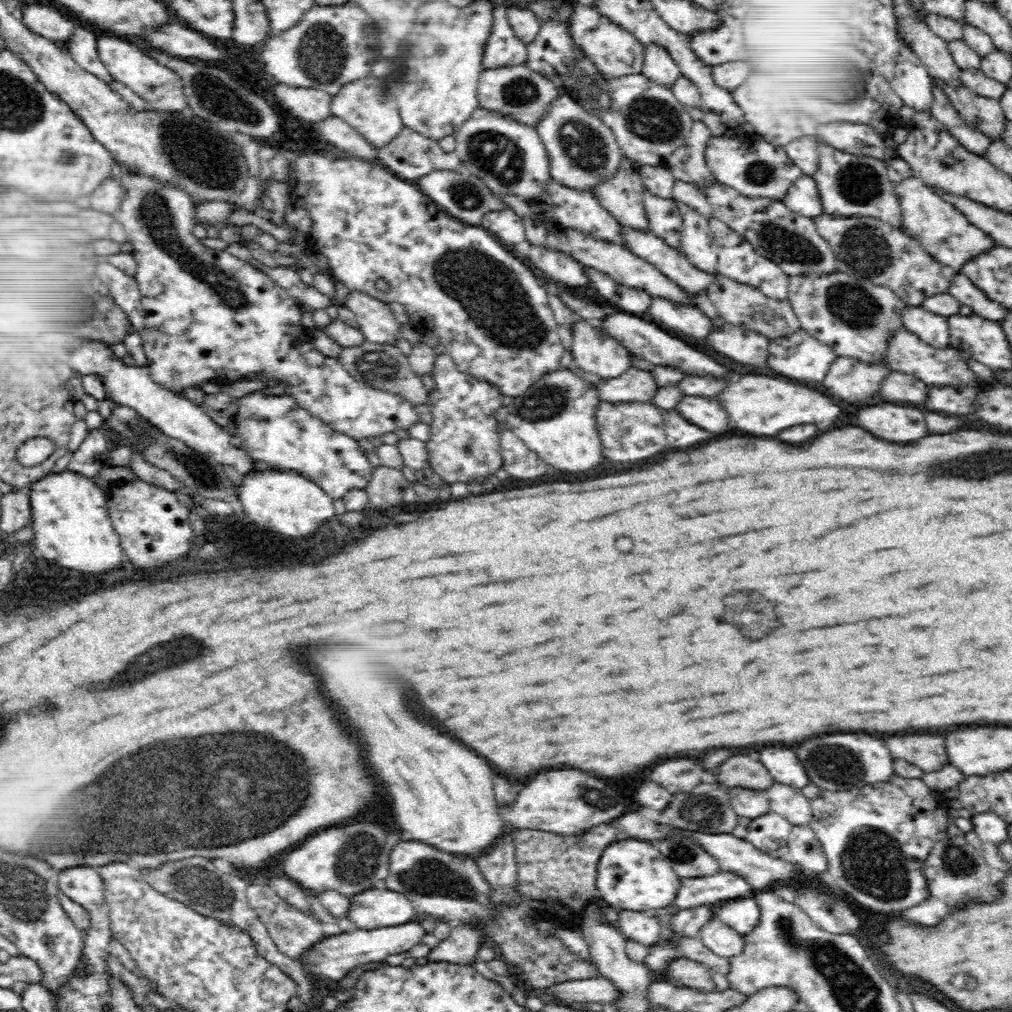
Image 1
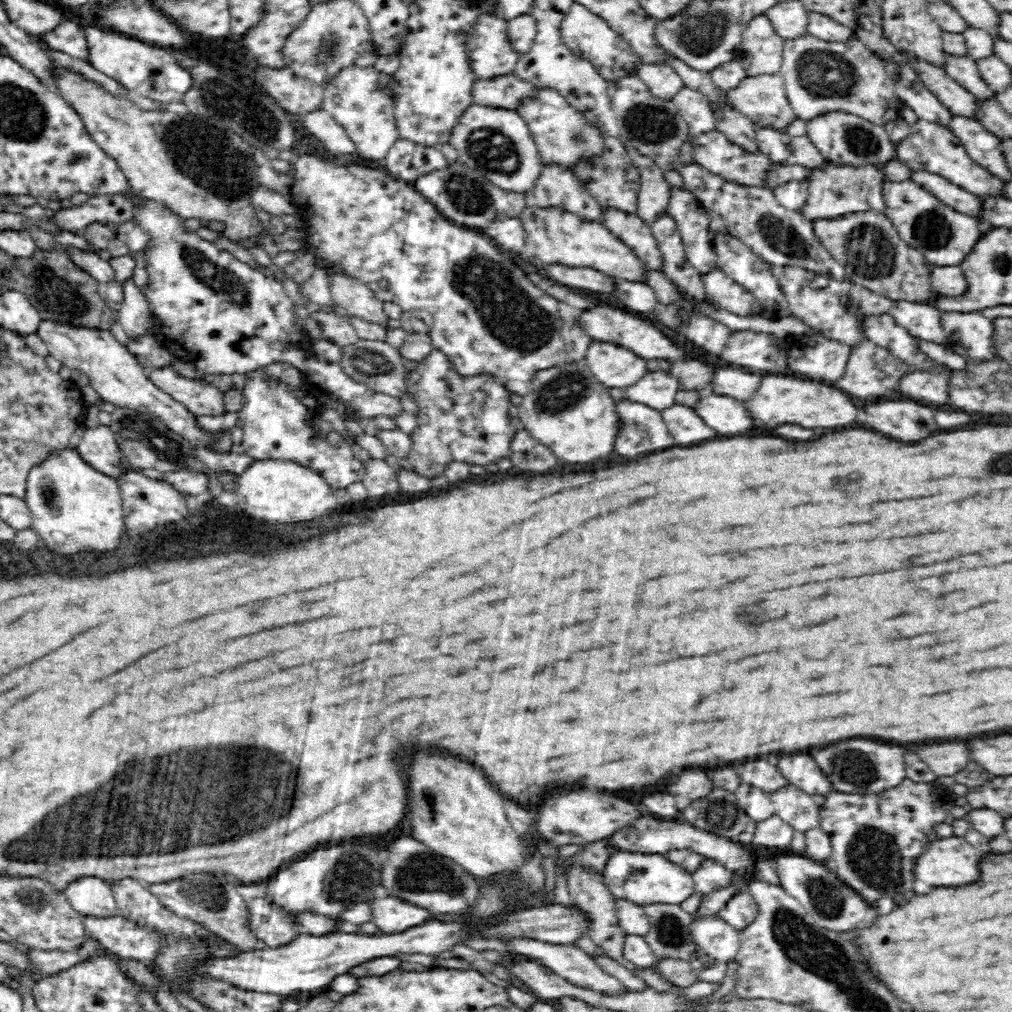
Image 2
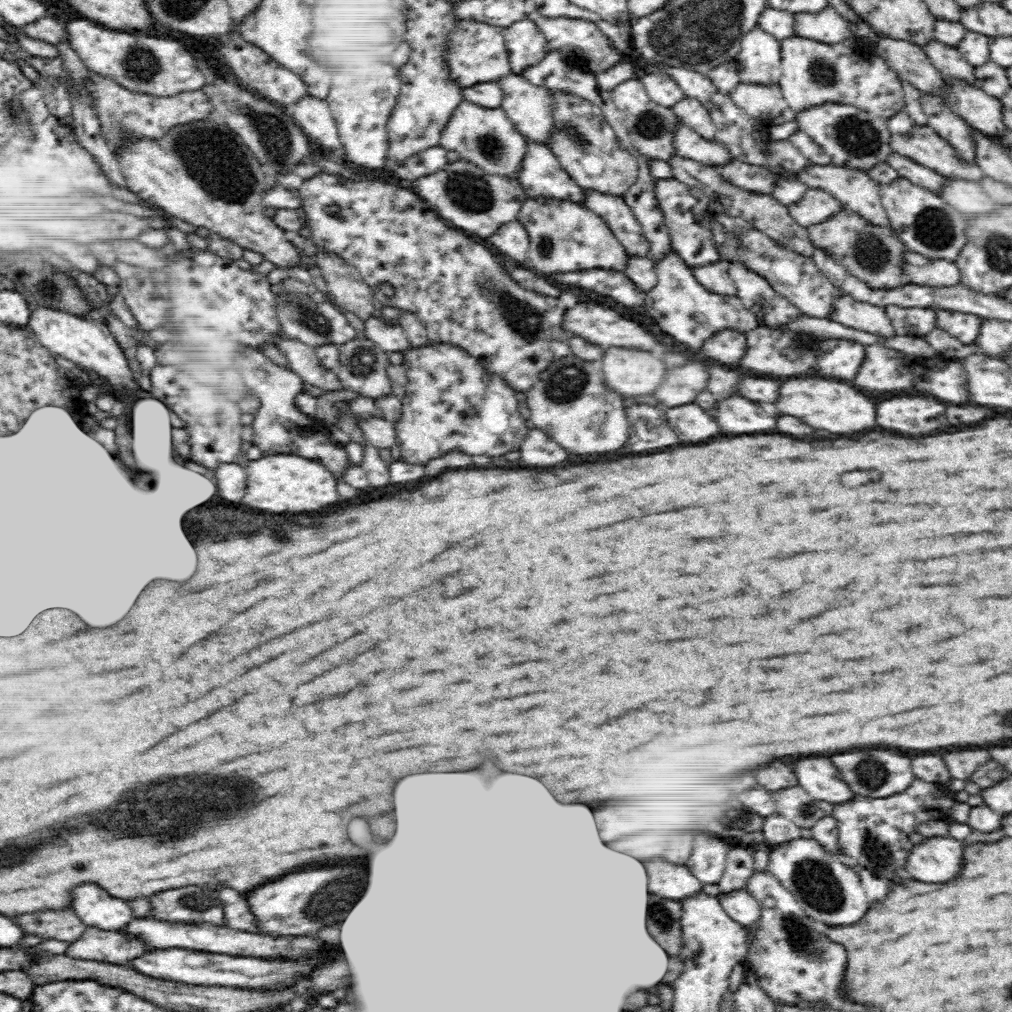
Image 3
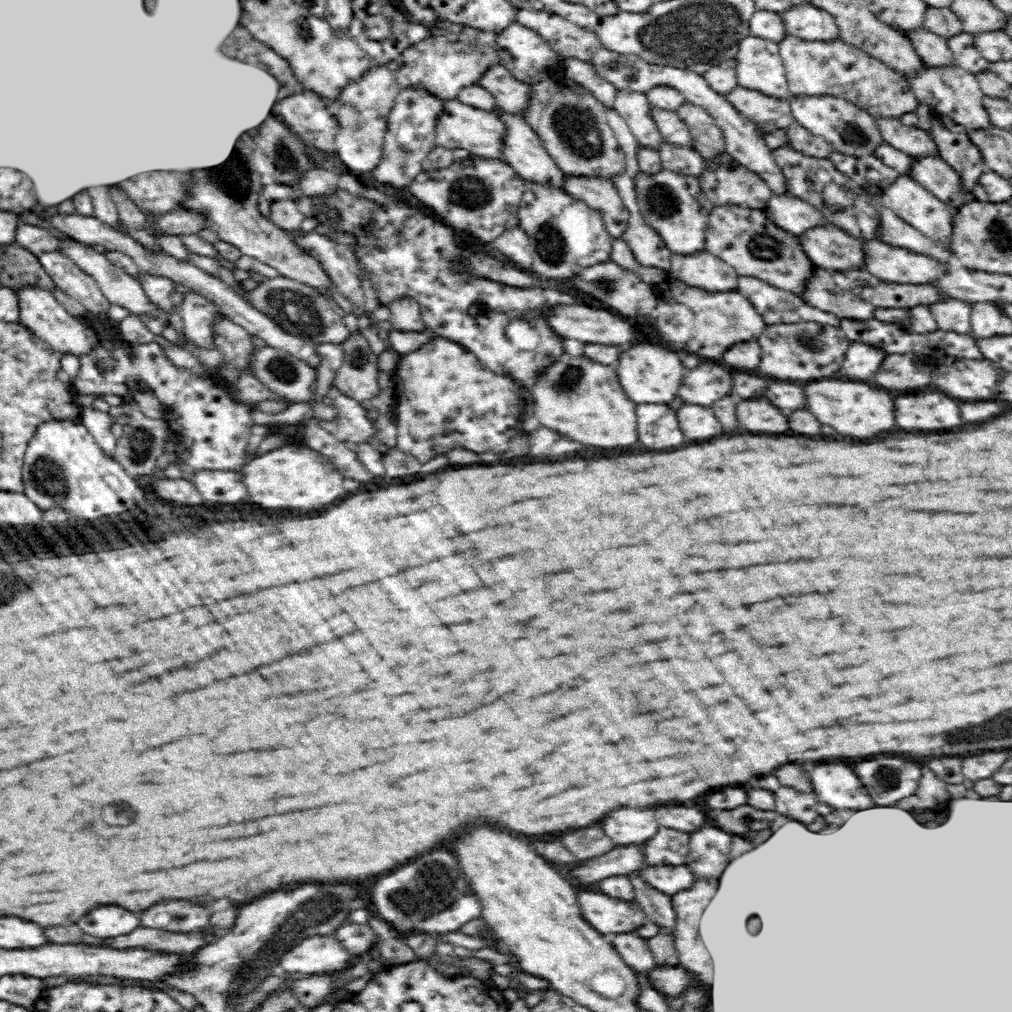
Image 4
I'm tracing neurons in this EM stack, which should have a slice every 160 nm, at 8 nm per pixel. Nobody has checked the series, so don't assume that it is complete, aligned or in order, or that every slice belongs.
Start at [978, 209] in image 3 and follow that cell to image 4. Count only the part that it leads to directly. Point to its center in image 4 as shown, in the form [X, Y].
[943, 181]

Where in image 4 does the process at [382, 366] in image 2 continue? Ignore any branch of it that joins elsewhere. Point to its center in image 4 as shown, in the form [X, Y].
[358, 377]

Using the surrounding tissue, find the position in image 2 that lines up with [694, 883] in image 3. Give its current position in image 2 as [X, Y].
[694, 883]

